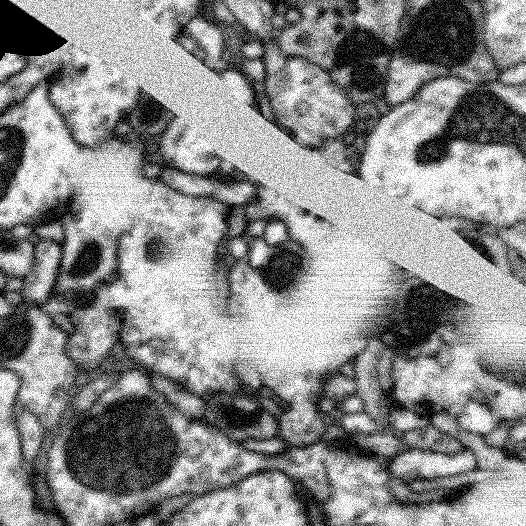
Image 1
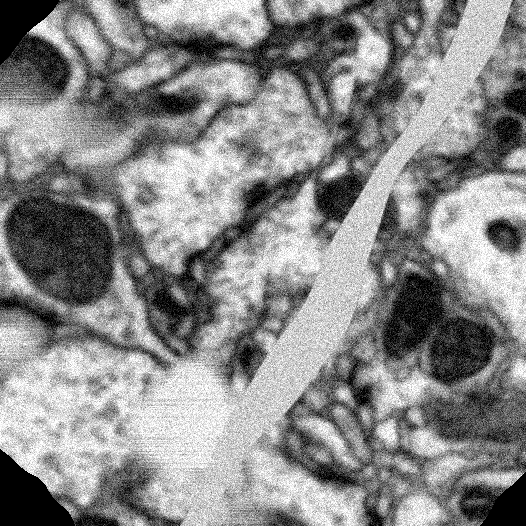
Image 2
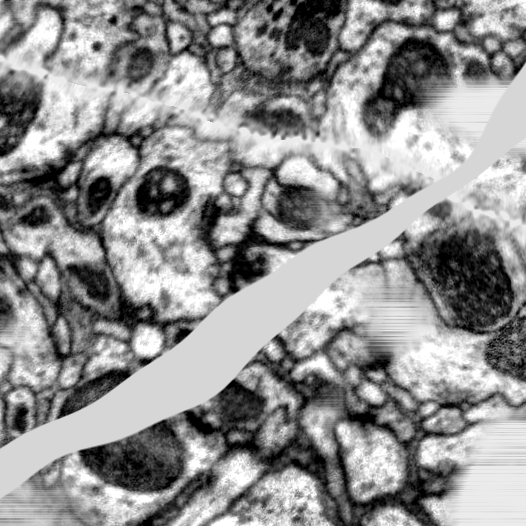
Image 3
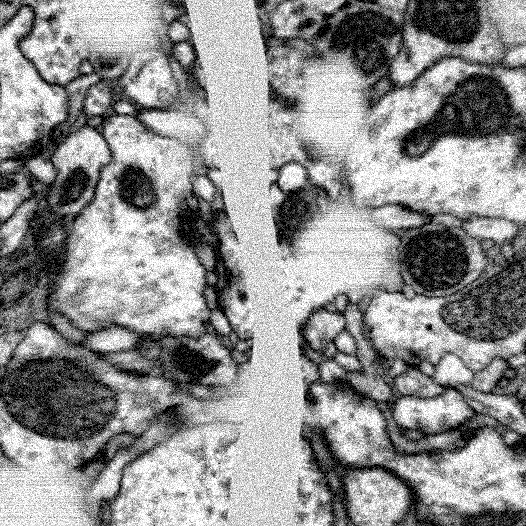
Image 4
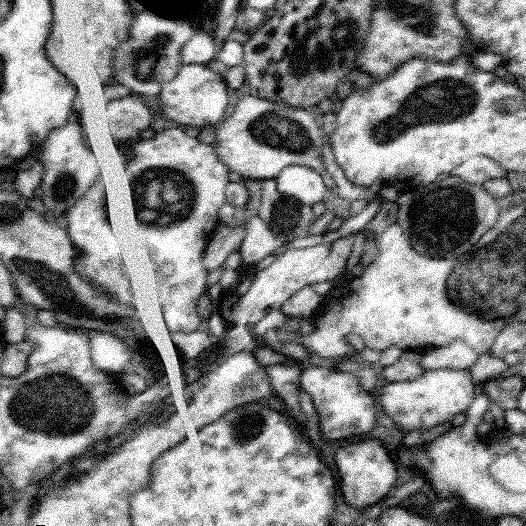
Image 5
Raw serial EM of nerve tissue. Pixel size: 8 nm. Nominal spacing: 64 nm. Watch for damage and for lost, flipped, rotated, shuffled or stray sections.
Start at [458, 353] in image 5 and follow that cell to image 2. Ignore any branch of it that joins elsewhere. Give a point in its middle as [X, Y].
[386, 432]

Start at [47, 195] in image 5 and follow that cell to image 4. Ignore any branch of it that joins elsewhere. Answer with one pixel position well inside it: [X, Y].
[78, 163]

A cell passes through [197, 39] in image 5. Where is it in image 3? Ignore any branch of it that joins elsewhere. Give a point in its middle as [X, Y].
[180, 38]

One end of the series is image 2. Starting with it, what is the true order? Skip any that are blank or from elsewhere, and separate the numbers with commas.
2, 1, 4, 3, 5

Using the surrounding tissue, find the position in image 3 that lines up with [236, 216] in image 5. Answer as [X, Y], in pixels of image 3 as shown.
[236, 205]

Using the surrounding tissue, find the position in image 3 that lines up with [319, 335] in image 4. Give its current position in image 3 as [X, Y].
[346, 365]

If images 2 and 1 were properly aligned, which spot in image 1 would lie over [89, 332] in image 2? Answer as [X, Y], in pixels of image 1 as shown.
[192, 495]

